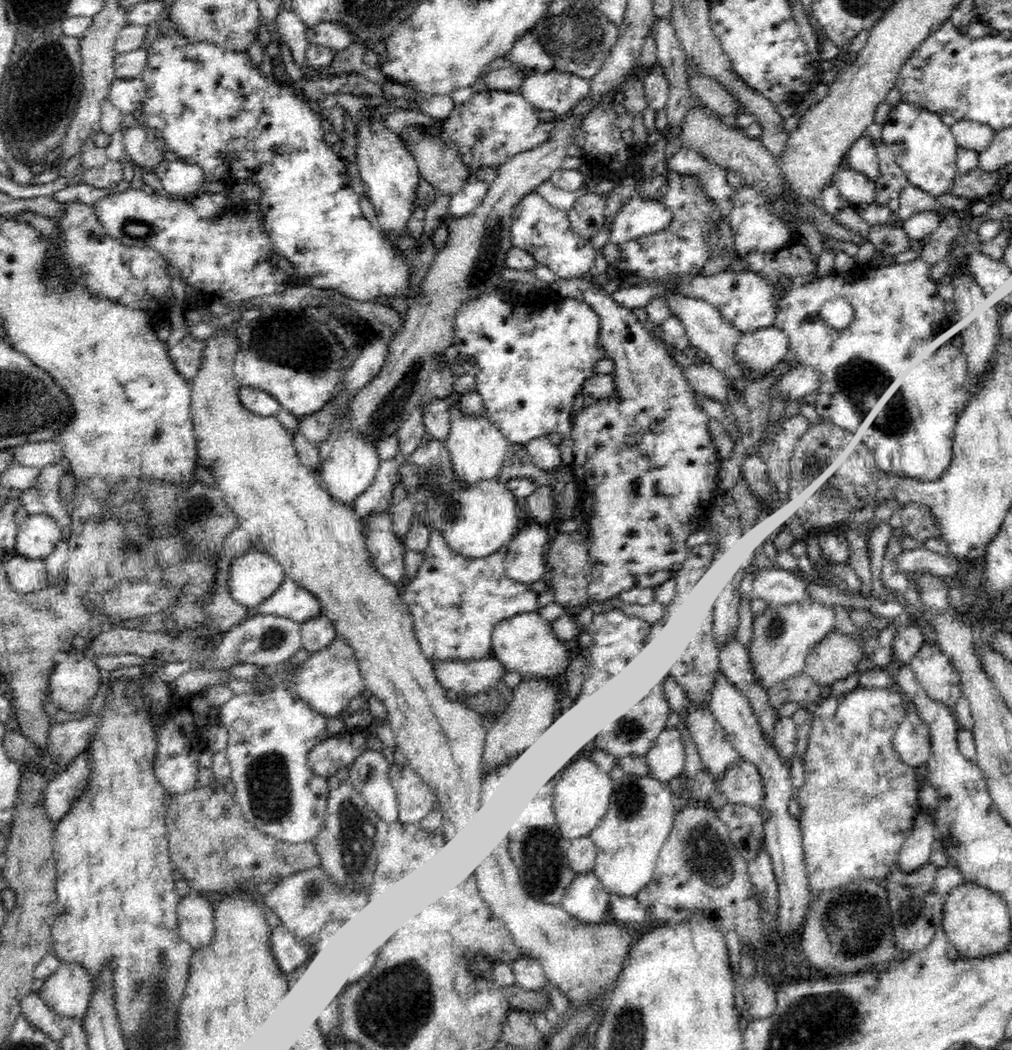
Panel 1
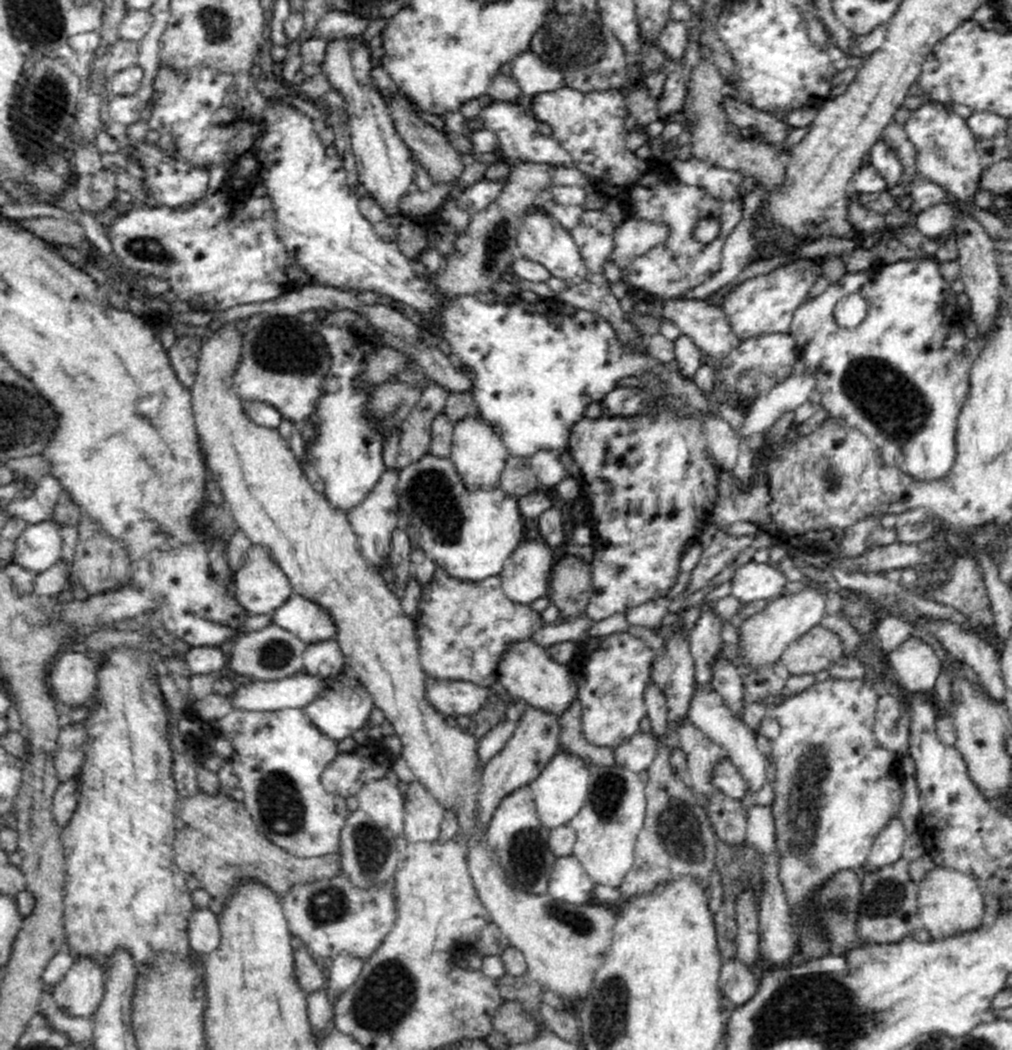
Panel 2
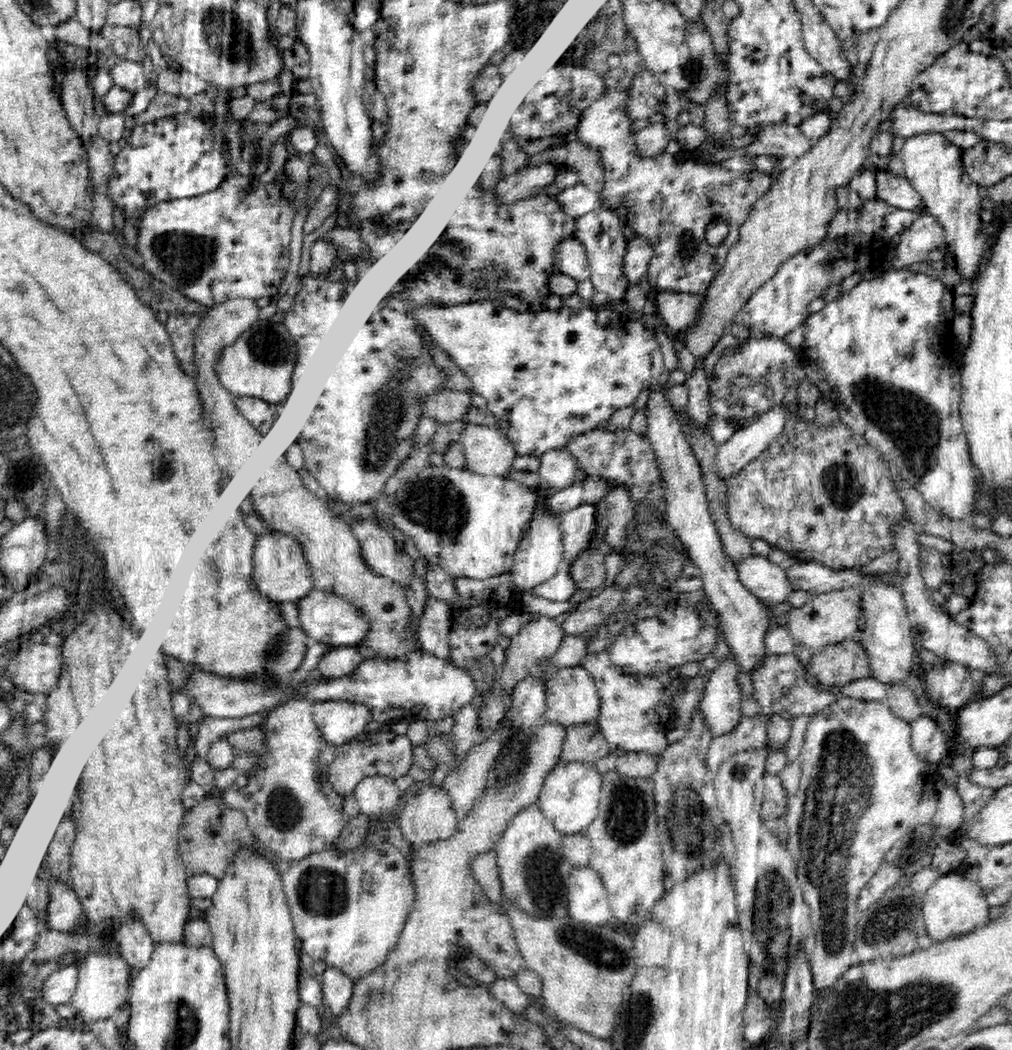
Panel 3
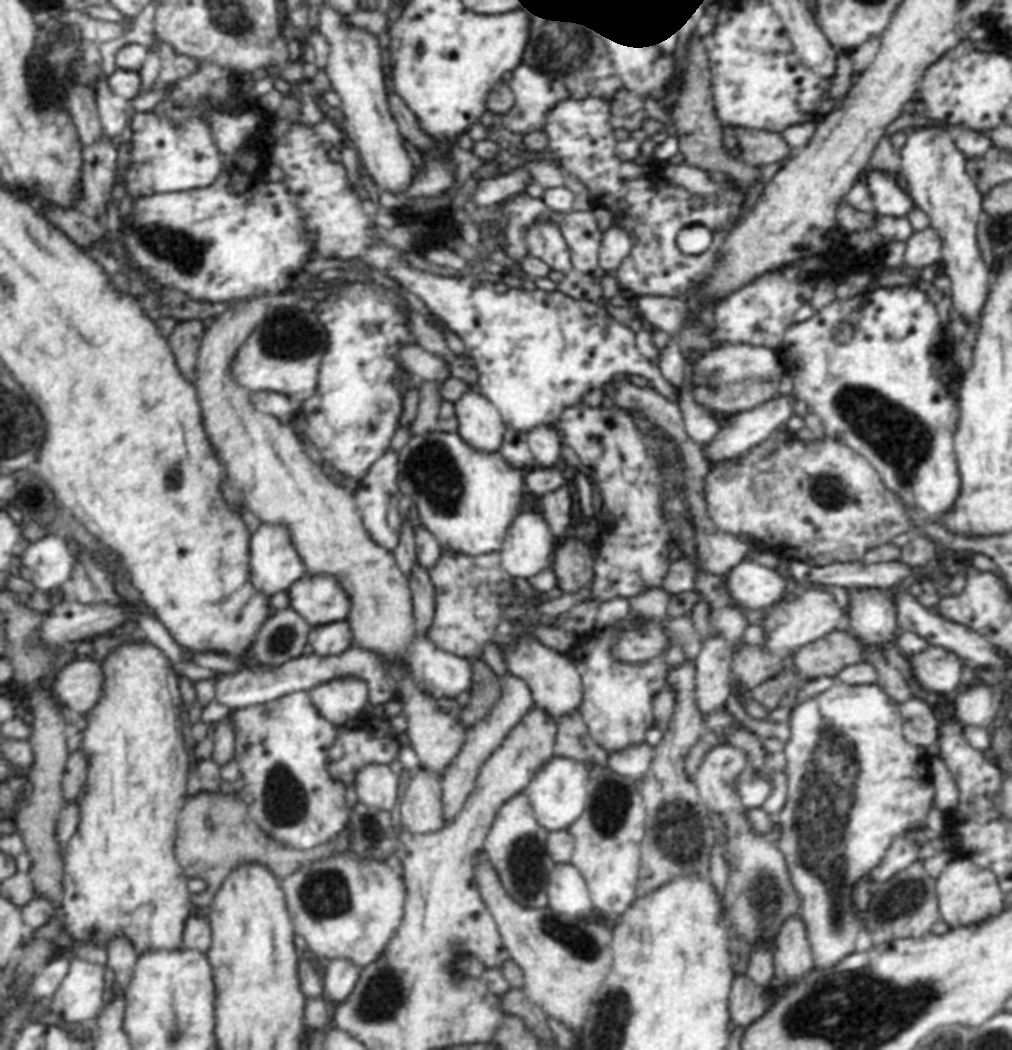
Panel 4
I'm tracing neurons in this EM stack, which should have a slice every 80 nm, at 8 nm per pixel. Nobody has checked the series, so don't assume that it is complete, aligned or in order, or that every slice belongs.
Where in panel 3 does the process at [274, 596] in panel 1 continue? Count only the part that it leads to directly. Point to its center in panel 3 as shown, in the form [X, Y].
[327, 618]

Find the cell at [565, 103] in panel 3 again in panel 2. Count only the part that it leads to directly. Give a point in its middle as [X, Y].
[532, 74]

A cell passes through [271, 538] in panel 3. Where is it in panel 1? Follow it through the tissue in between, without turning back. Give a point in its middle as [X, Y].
[255, 578]

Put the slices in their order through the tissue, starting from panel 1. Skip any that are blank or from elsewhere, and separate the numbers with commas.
1, 2, 4, 3

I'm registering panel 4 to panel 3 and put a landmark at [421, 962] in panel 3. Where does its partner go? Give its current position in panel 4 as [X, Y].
[423, 960]

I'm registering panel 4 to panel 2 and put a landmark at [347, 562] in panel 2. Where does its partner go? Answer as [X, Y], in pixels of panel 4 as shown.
[353, 535]

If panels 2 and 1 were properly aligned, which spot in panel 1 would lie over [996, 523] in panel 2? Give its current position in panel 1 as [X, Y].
[999, 529]

